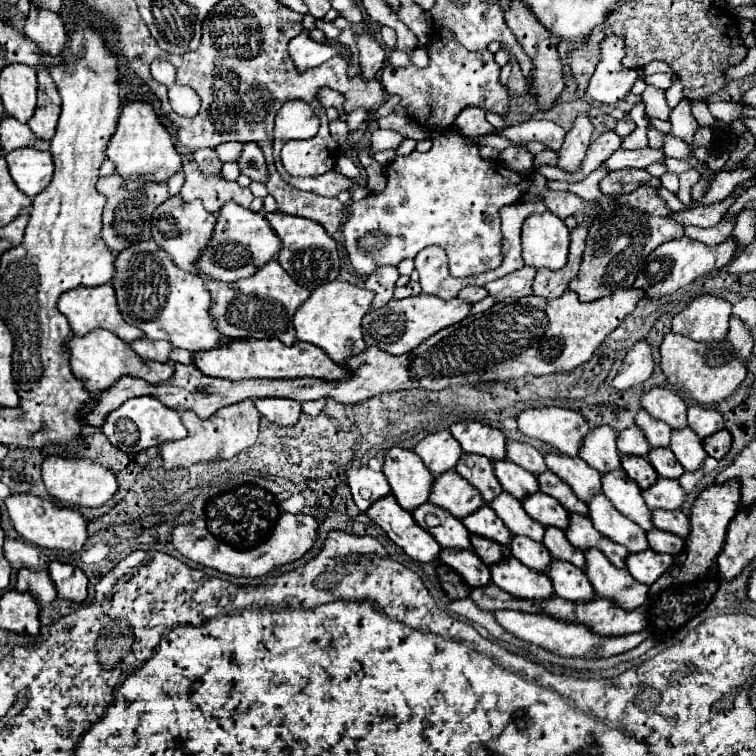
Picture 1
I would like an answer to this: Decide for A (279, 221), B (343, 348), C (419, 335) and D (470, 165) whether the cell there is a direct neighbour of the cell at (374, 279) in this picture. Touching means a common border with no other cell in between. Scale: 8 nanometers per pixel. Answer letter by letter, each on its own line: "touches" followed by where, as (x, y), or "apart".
A: apart
B: touches (373, 295)
C: touches (387, 302)
D: touches (381, 266)

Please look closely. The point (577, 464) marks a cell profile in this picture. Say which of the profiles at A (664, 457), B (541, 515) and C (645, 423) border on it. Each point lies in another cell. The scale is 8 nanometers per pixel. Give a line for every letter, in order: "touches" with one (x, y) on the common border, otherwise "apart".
A: apart
B: apart
C: apart

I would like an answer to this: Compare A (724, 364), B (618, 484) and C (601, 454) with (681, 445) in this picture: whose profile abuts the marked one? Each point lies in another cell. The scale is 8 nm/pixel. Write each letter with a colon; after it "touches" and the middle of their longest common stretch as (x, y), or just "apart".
A: apart
B: apart
C: apart

